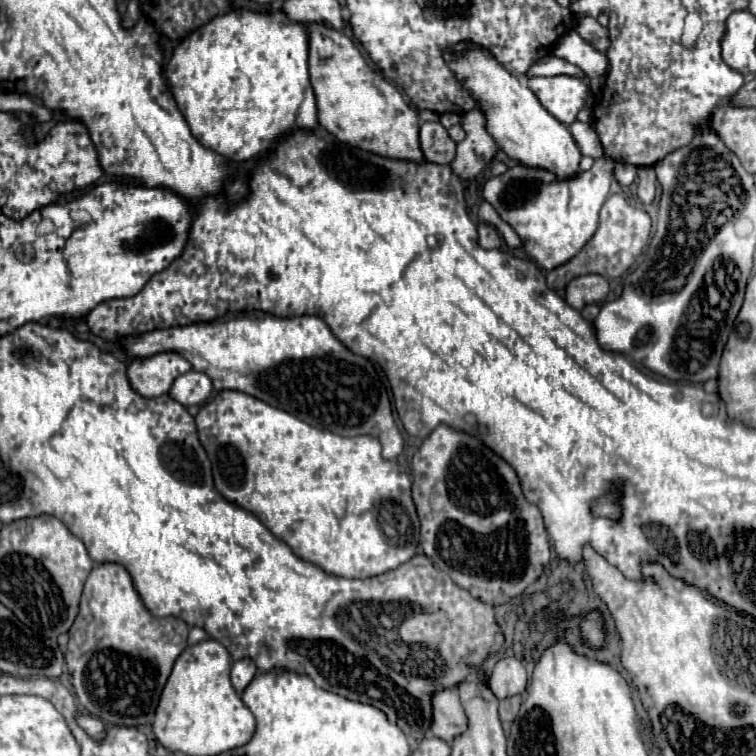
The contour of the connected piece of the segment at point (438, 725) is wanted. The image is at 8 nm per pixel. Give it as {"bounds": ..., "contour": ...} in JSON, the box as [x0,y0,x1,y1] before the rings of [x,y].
{"bounds":[431,688,467,742],"contour":[[[447,688],[433,694],[433,724],[431,730],[437,738],[451,742],[467,730],[467,714],[463,712],[457,688]]]}

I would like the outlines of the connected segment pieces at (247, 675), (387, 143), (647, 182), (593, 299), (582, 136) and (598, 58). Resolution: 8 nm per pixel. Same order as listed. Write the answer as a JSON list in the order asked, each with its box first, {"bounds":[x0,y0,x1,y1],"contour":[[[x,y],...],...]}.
[{"bounds":[231,658,257,694],"contour":[[[243,658],[243,660],[235,662],[231,668],[231,684],[237,690],[237,694],[241,694],[255,676],[257,676],[257,666],[253,660]]]},{"bounds":[309,24,423,160],"contour":[[[309,24],[309,76],[317,100],[317,120],[323,130],[355,148],[397,158],[423,160],[419,118],[399,90],[373,70],[355,42],[323,24]]]},{"bounds":[637,166,655,204],"contour":[[[641,166],[637,170],[639,182],[637,182],[637,196],[641,200],[641,204],[651,204],[655,198],[655,170],[653,168],[645,168]]]},{"bounds":[565,274,609,310],"contour":[[[585,274],[577,276],[567,284],[565,290],[565,300],[573,308],[581,310],[587,304],[601,304],[609,292],[609,284],[603,276],[599,274]]]},{"bounds":[569,122,603,158],"contour":[[[573,122],[569,126],[579,150],[585,154],[585,156],[591,156],[591,158],[599,158],[603,156],[603,148],[599,144],[599,138],[597,138],[597,132],[593,130],[593,126],[589,122]]]},{"bounds":[553,32,607,92],"contour":[[[569,32],[567,36],[559,38],[553,54],[579,66],[587,74],[593,92],[603,84],[603,76],[607,72],[607,56],[595,50],[577,32]]]}]

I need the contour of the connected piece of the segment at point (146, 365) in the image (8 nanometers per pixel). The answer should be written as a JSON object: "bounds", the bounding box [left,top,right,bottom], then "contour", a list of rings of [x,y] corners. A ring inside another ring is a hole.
{"bounds":[127,352,191,398],"contour":[[[159,352],[149,358],[135,358],[127,370],[131,386],[147,398],[167,394],[177,376],[191,370],[191,364],[177,352]]]}

